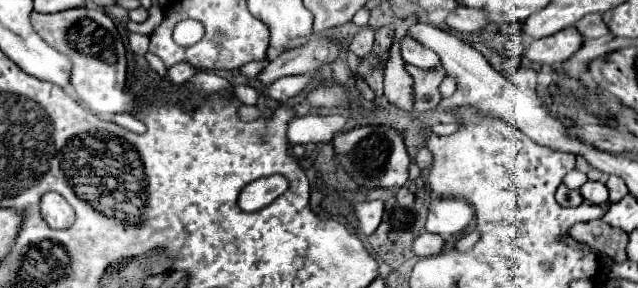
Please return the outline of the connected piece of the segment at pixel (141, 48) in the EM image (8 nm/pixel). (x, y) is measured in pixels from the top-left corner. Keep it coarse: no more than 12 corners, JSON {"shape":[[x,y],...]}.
{"shape":[[129,34],[128,43],[135,54],[145,56],[149,36]]}

